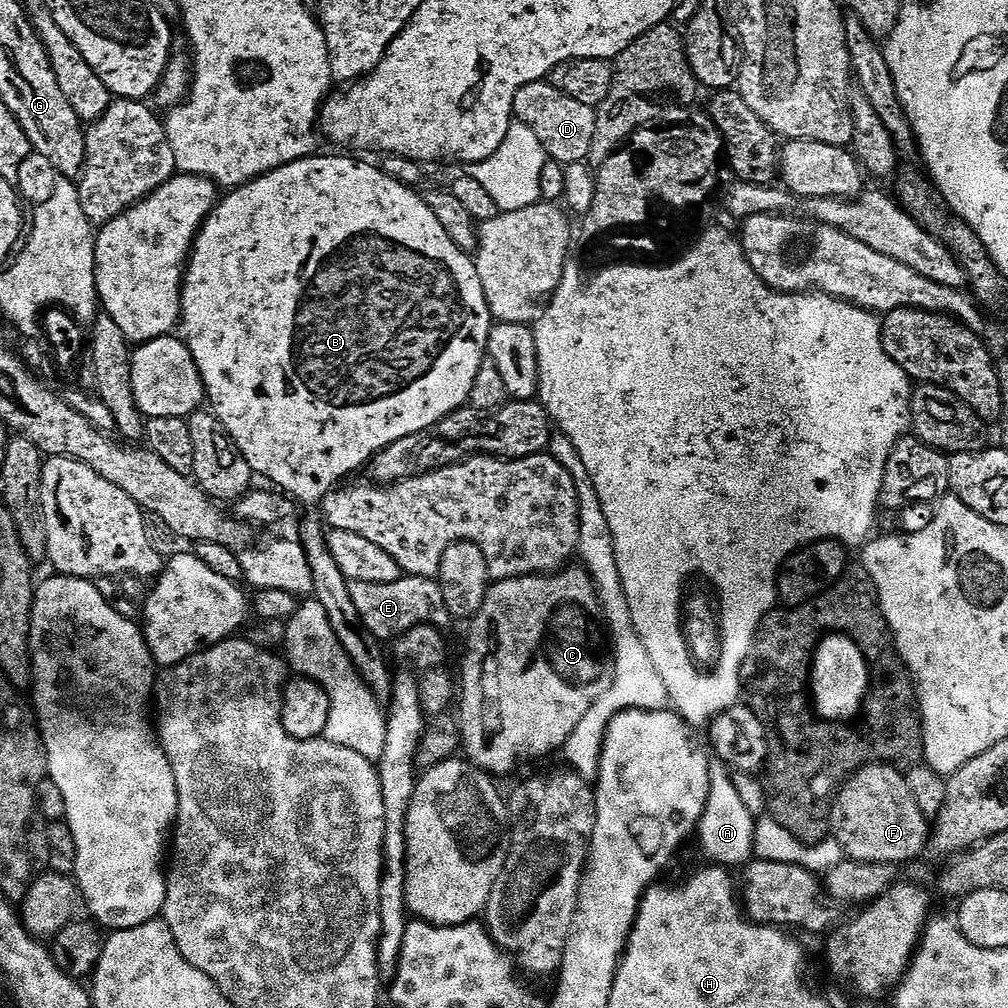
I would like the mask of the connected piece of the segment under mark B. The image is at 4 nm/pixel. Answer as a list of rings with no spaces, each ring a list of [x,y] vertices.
[[[320,155],[305,156],[303,160],[295,160],[286,166],[265,172],[264,175],[257,176],[249,184],[242,184],[231,189],[227,193],[228,197],[225,200],[223,197],[217,203],[215,210],[208,215],[208,219],[201,226],[200,233],[196,235],[196,242],[192,246],[192,255],[184,274],[184,310],[182,313],[182,336],[198,366],[200,377],[204,380],[207,399],[210,404],[212,400],[211,407],[214,409],[216,417],[226,426],[228,435],[235,440],[240,452],[250,462],[253,473],[260,475],[261,472],[262,475],[269,476],[273,480],[271,483],[277,489],[287,493],[289,497],[295,498],[297,501],[300,499],[306,504],[316,505],[319,505],[324,497],[343,481],[340,480],[343,476],[358,471],[363,464],[365,467],[372,457],[386,446],[407,436],[419,436],[422,432],[435,429],[440,421],[465,407],[472,398],[474,378],[478,378],[478,370],[484,365],[488,356],[488,339],[494,327],[492,311],[486,300],[486,290],[482,288],[482,278],[478,278],[475,259],[458,246],[454,246],[454,242],[450,242],[450,234],[446,234],[446,230],[442,230],[442,222],[438,222],[438,218],[434,218],[434,210],[430,210],[430,206],[426,206],[423,195],[419,191],[411,192],[406,185],[399,184],[394,177],[387,176],[384,172],[379,172],[372,164],[351,160],[348,156]]]

